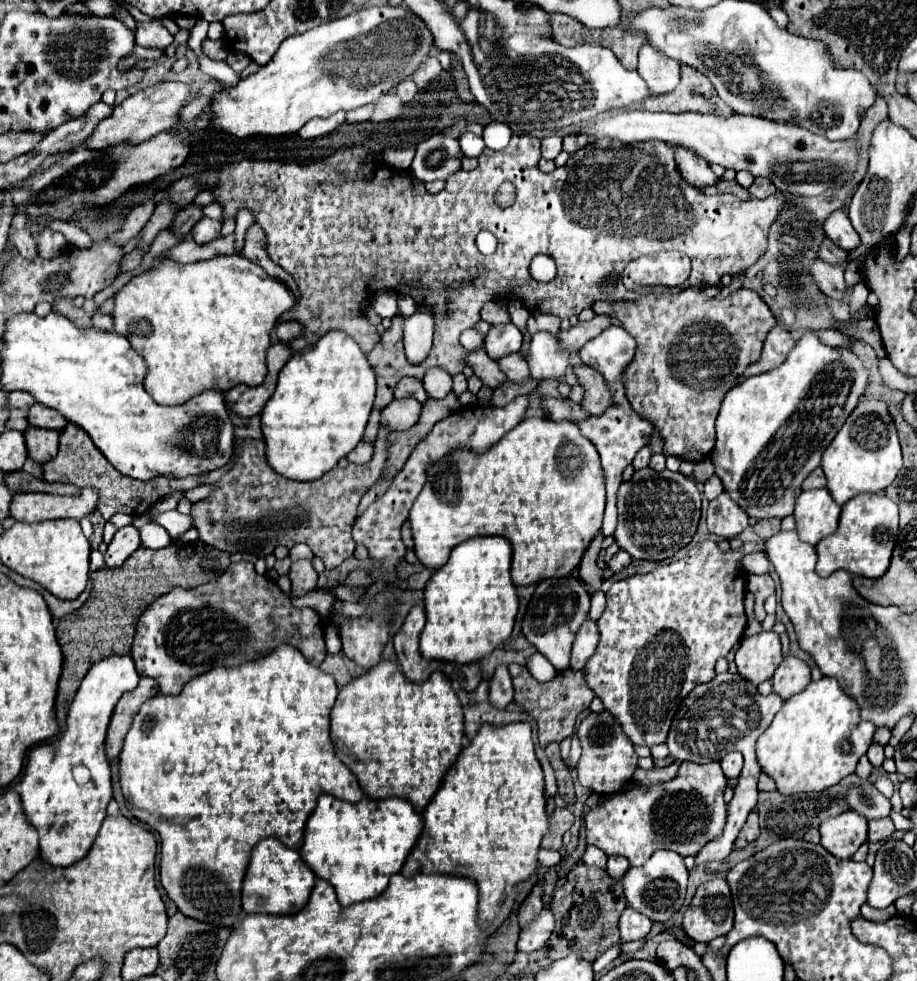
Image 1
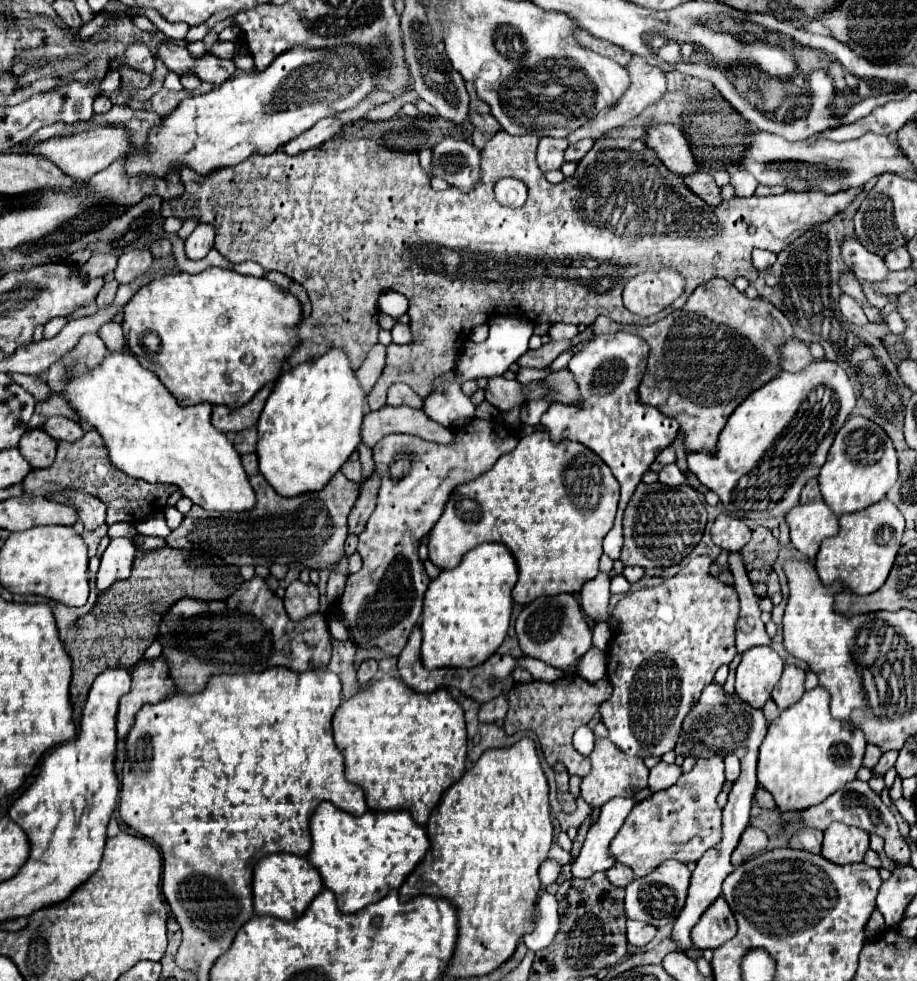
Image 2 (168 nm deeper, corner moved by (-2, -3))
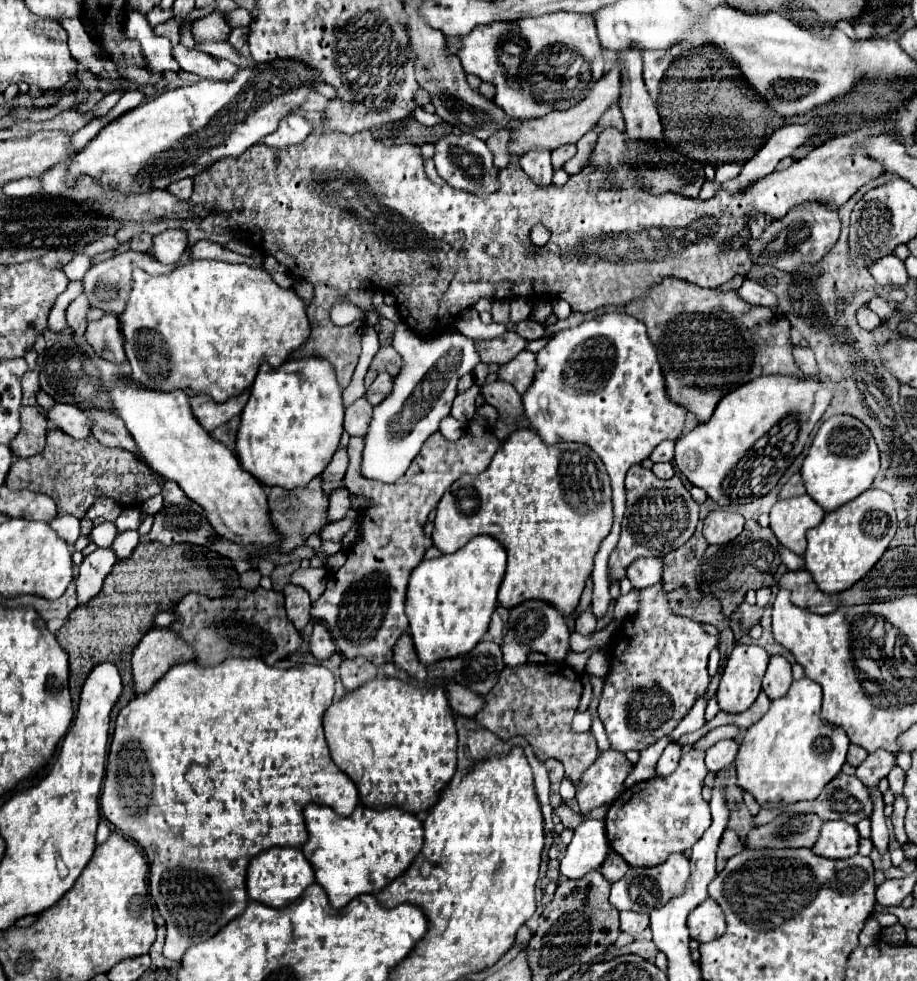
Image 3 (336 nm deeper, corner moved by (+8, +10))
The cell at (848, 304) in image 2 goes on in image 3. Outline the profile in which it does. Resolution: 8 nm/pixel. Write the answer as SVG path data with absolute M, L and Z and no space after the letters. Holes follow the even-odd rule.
M862 306L862 308L858 310L856 320L858 320L858 324L860 324L866 332L872 332L874 328L878 328L878 326L882 324L882 320L880 320L874 312L870 312L866 306Z

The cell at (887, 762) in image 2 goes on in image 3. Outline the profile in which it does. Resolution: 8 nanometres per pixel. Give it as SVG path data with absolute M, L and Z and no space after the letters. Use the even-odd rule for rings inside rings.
M876 750L868 754L868 758L856 768L856 776L866 786L868 794L872 794L872 790L878 788L878 782L886 778L894 766L896 766L896 756L892 752Z

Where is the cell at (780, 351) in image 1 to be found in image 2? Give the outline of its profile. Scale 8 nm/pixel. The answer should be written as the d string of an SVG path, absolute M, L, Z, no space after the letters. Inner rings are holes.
M792 337L784 345L780 345L778 355L780 355L782 371L790 371L790 373L796 373L796 371L804 369L808 363L812 363L812 355L810 355L808 347L796 337Z

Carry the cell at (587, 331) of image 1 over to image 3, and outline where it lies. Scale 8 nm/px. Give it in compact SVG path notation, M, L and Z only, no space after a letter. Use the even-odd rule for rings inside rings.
M504 332L502 336L490 340L476 340L476 342L478 342L480 360L484 364L506 364L528 344L516 332Z

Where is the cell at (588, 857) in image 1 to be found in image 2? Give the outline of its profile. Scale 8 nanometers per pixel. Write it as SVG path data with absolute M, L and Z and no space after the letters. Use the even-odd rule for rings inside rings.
M610 799L602 809L598 821L590 827L588 837L584 841L584 847L576 861L572 863L572 875L588 879L596 871L610 869L616 861L608 853L608 843L614 839L614 835L620 831L624 819L636 805L632 799Z

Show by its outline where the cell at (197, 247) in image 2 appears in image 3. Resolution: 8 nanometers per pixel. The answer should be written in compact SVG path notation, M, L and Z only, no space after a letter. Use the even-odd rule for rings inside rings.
M164 230L162 234L154 236L150 254L164 264L178 264L182 254L188 248L188 238L184 230Z

